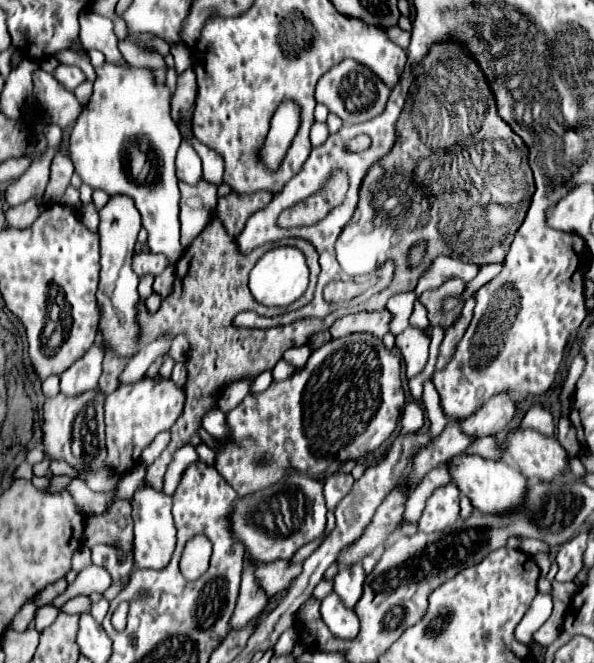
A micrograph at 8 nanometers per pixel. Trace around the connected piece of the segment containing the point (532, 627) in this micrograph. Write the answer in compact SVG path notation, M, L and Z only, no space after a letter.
M537 594L529 606L529 610L525 612L523 620L519 622L517 630L515 630L515 638L529 646L531 644L531 638L533 638L533 632L539 630L543 626L543 622L549 618L551 614L551 608L553 608L553 602L551 602L551 596L549 594Z

